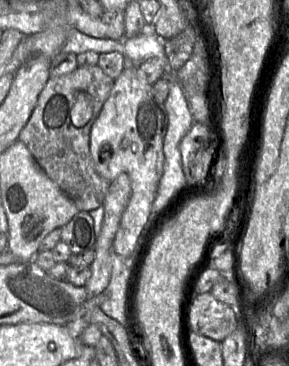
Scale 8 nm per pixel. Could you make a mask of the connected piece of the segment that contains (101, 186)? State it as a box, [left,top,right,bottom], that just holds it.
[18,65,114,212]

